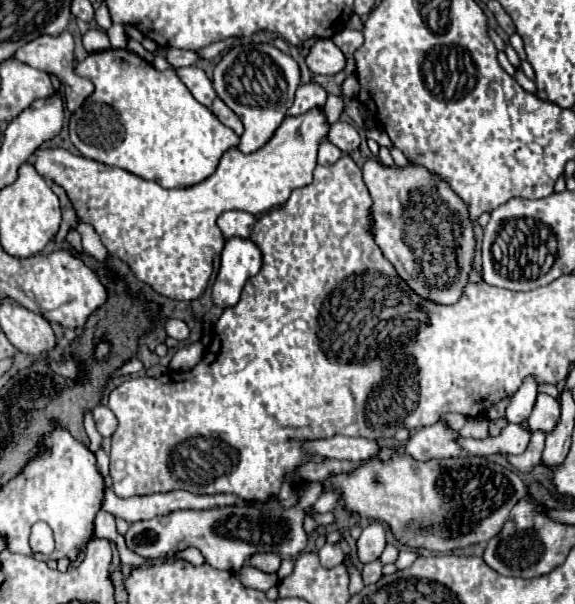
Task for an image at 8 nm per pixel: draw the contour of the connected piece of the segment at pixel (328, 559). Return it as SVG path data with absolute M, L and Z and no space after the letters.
M328 542L318 550L318 556L320 556L320 564L324 568L334 568L334 566L342 564L342 560L344 560L342 548L338 544L328 544Z

